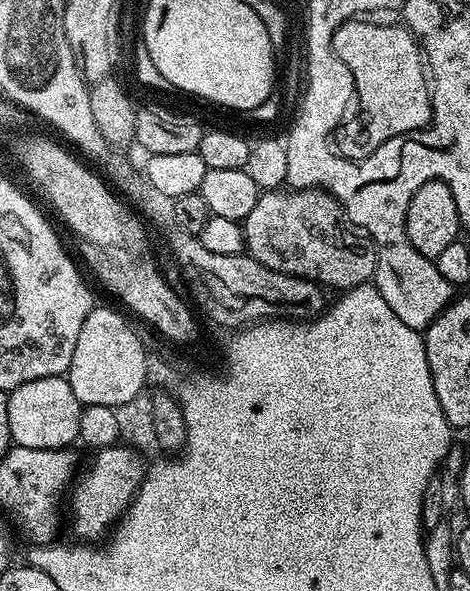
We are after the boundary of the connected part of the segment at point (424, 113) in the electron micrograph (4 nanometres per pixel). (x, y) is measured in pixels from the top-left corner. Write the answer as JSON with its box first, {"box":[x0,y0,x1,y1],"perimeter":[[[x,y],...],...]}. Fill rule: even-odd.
{"box":[329,17,433,161],"perimeter":[[[353,17],[343,23],[333,33],[329,44],[336,59],[342,61],[345,69],[353,77],[353,94],[359,102],[359,116],[342,124],[338,128],[338,154],[345,159],[356,161],[369,157],[385,141],[398,135],[407,135],[410,131],[422,131],[431,122],[433,108],[431,105],[431,89],[429,75],[425,70],[425,56],[415,38],[406,26],[390,27],[387,23],[366,23],[363,17]]]}

